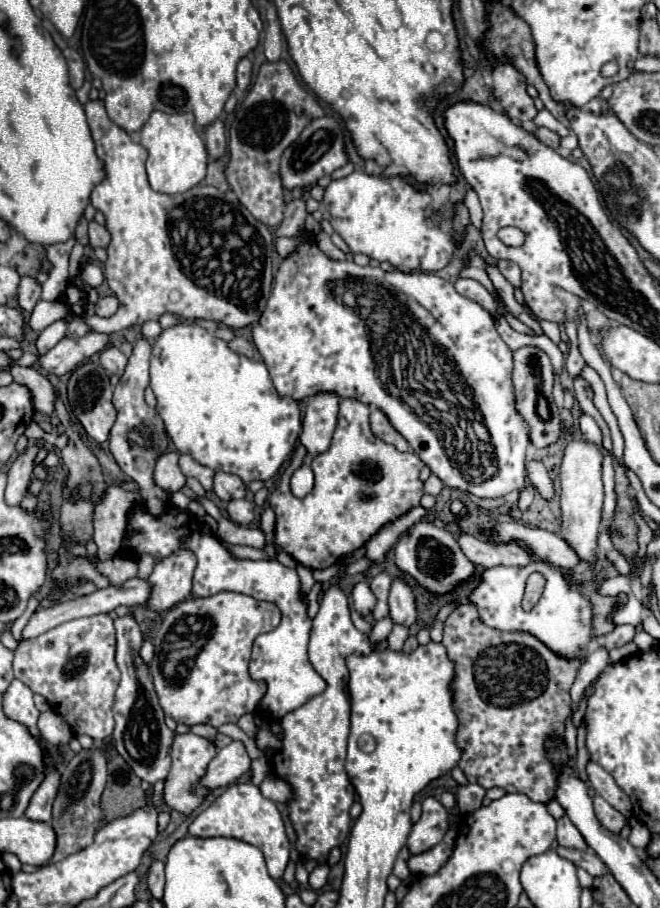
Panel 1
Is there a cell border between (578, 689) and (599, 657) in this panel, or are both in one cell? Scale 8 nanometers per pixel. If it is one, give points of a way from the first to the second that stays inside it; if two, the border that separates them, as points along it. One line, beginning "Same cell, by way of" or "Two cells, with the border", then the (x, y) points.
Same cell, by way of (586, 675)

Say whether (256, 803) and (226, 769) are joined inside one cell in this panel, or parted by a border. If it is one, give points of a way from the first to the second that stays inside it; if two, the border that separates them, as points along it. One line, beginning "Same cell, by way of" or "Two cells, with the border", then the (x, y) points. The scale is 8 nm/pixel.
Two cells, with the border (220, 791), (226, 789), (229, 785), (237, 783), (237, 781), (239, 780), (242, 780)

